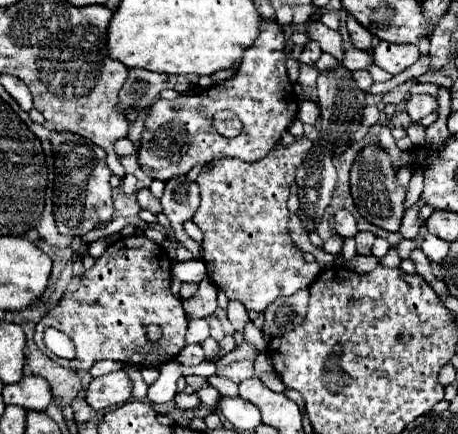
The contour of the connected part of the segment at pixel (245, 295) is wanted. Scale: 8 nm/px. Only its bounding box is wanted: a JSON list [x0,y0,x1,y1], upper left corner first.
[194,137,320,311]

